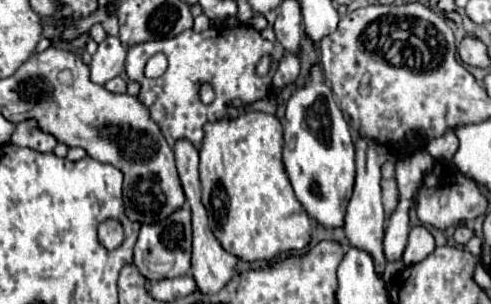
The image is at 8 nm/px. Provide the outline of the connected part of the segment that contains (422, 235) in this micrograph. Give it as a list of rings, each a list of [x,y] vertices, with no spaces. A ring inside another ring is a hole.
[[[412,227],[410,229],[410,237],[408,237],[408,245],[404,249],[404,265],[414,265],[422,259],[426,259],[430,253],[434,251],[434,237],[432,233],[424,227]]]

